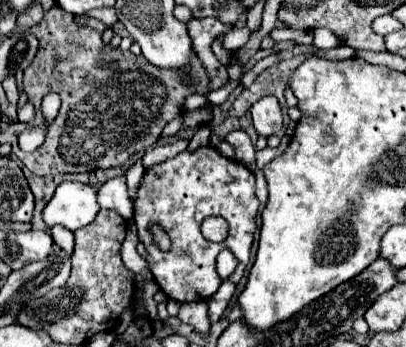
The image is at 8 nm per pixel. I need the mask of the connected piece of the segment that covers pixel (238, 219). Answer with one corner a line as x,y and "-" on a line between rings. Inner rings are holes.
210,145
196,151
186,149
180,155
158,163
156,167
150,167
144,173
136,191
134,221
138,225
138,239
148,251
150,271
160,289
178,303
204,301
212,297
222,283
220,275
216,273
216,255
222,249
230,249
240,261
236,271
228,277
232,283
238,283
250,261
258,207
260,203
256,199
254,173
240,161
220,155
-
212,215
224,217
230,225
228,237
222,243
206,241
200,231
202,221
-
152,221
158,221
170,235
172,249
168,253
160,251
152,243
152,237
146,231

